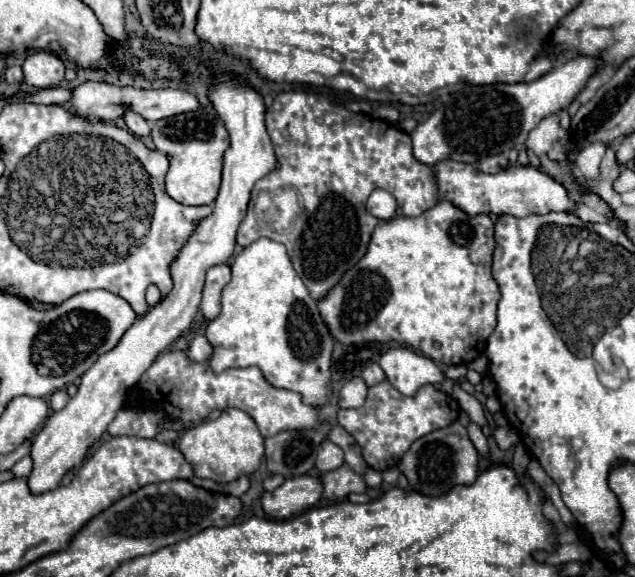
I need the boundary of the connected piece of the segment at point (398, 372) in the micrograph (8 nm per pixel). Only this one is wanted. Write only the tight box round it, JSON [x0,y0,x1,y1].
[380,347,444,397]

